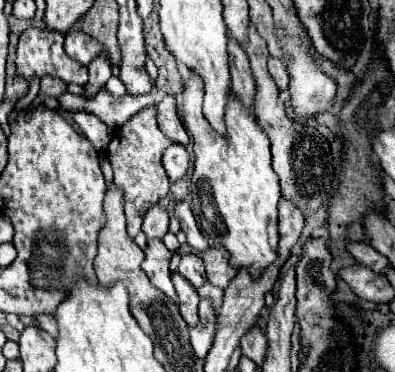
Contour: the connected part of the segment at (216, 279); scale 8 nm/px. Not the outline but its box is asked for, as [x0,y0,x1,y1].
[176,244,236,288]

